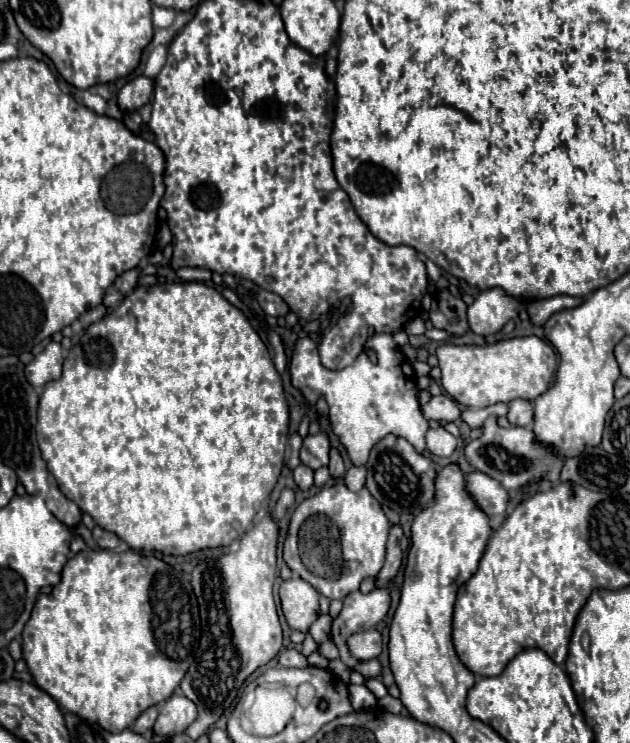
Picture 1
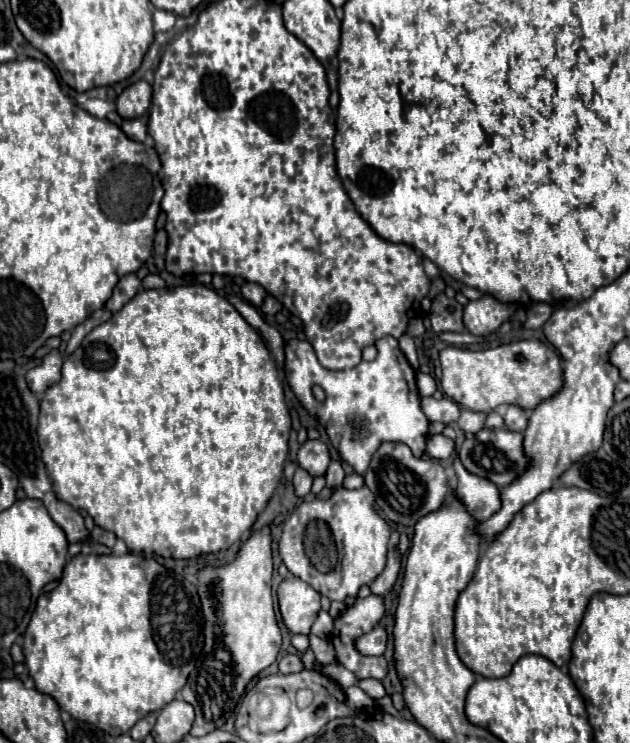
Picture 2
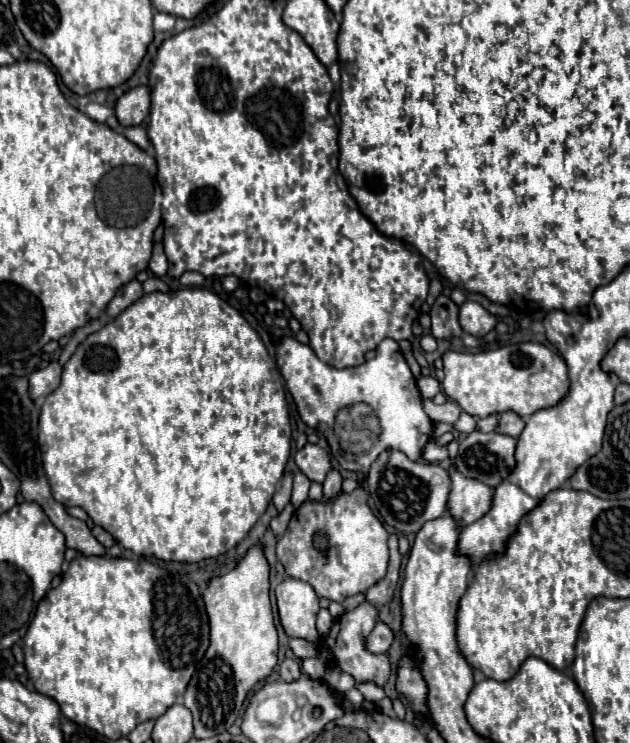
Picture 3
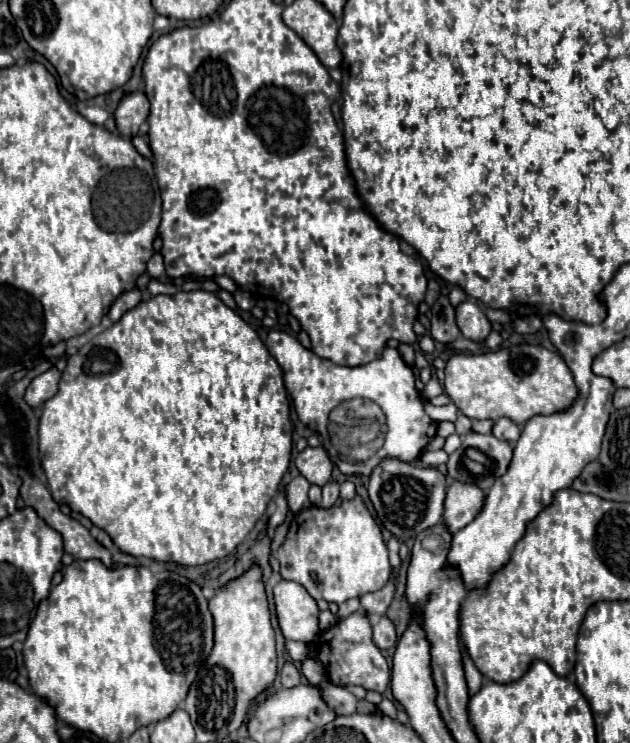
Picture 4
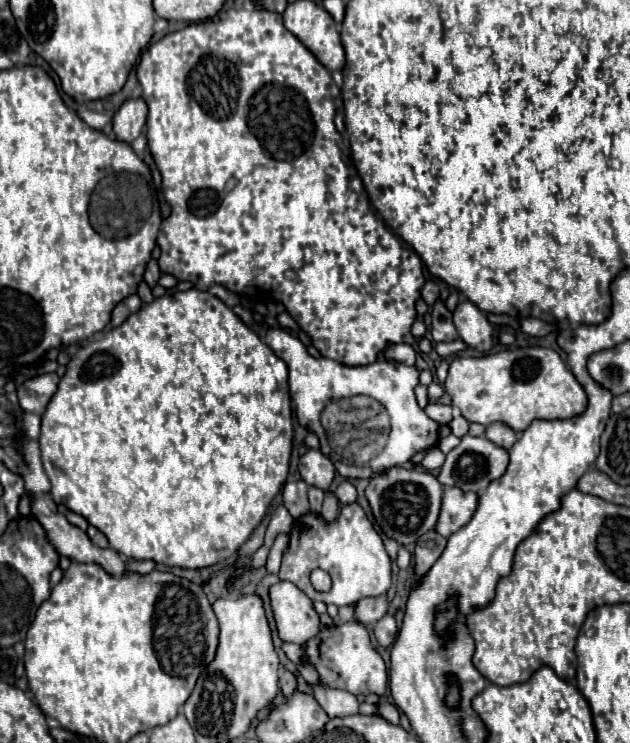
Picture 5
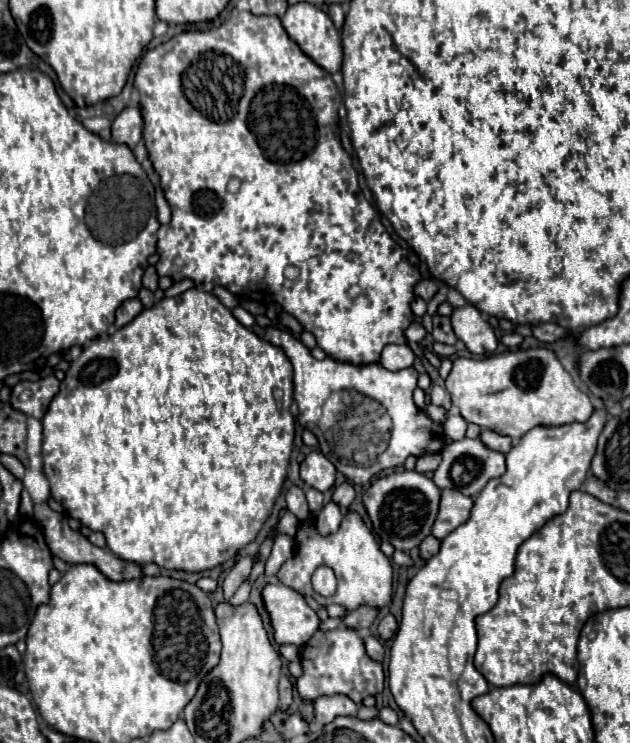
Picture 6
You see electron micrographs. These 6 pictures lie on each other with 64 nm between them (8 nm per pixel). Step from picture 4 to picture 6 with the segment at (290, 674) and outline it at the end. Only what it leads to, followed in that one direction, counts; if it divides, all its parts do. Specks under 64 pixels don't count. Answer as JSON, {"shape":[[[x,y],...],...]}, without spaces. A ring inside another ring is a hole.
{"shape":[[[282,676],[280,678],[280,708],[284,712],[292,704],[292,696],[294,696],[294,682],[290,680],[290,676]]]}

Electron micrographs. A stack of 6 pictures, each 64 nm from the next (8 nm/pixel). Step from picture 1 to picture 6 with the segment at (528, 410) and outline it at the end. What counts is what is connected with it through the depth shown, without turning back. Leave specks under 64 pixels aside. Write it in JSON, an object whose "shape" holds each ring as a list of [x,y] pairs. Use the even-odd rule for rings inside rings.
{"shape":[[[482,430],[480,440],[482,440],[488,448],[492,448],[492,450],[496,450],[496,452],[502,452],[502,454],[508,454],[510,448],[512,448],[512,438],[510,438],[510,436],[500,436],[498,432]]]}

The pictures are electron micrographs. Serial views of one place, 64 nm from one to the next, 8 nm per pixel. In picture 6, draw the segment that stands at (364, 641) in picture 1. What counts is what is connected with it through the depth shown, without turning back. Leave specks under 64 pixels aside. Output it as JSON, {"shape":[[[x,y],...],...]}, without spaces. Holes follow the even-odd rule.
{"shape":[[[388,612],[382,620],[380,620],[380,624],[378,624],[378,634],[380,634],[380,640],[390,640],[394,634],[396,634],[396,628],[398,628],[398,622],[396,622],[396,618]]]}

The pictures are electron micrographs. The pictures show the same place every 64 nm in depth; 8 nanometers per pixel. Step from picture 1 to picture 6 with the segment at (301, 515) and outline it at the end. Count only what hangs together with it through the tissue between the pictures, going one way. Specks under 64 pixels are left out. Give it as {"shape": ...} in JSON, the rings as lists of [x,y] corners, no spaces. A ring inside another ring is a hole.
{"shape":[[[348,510],[344,514],[344,520],[342,520],[340,528],[336,532],[328,534],[328,536],[322,536],[316,530],[314,520],[300,522],[298,530],[294,534],[294,542],[296,542],[294,556],[290,560],[286,560],[280,568],[280,572],[278,572],[278,580],[282,584],[298,590],[300,594],[312,596],[322,606],[340,604],[348,612],[356,610],[358,606],[364,606],[364,604],[378,606],[378,608],[386,608],[390,604],[390,594],[392,594],[392,566],[390,566],[390,560],[384,556],[376,536],[368,530],[368,526],[364,524],[364,520],[358,512]],[[322,564],[330,566],[336,574],[342,570],[342,582],[338,584],[336,594],[328,596],[328,598],[316,594],[312,590],[312,584],[310,584],[310,570],[316,570]]]}

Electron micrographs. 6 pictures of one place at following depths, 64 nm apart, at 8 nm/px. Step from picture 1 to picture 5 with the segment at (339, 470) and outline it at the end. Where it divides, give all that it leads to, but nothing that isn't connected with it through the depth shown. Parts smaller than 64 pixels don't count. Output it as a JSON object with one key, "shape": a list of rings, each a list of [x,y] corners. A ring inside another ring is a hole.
{"shape":[[[324,492],[324,504],[322,504],[322,518],[326,522],[334,522],[336,516],[338,516],[338,498],[334,492]]]}

